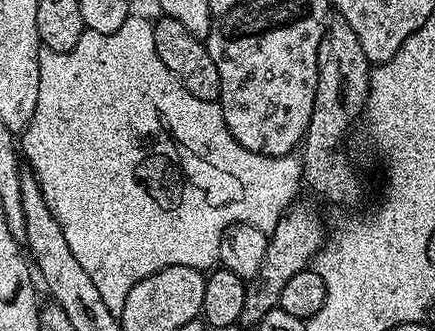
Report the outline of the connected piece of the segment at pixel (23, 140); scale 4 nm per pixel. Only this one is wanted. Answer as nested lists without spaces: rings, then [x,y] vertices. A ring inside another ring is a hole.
[[[131,16],[126,25],[111,34],[101,34],[95,30],[87,30],[80,36],[76,48],[69,52],[52,52],[46,50],[39,53],[40,60],[40,96],[36,96],[36,112],[32,112],[32,120],[20,138],[20,154],[40,184],[40,192],[44,192],[44,200],[52,210],[52,216],[60,224],[64,232],[64,240],[68,240],[68,248],[72,248],[72,256],[80,263],[80,268],[92,276],[92,284],[100,292],[104,304],[114,314],[119,315],[124,308],[128,292],[145,277],[152,276],[160,269],[170,265],[184,265],[199,272],[209,271],[219,265],[220,236],[224,236],[224,228],[239,222],[252,224],[252,228],[260,228],[260,232],[269,235],[280,224],[286,211],[295,205],[294,197],[298,189],[303,189],[304,175],[301,157],[285,154],[279,158],[264,156],[244,148],[234,139],[232,132],[224,124],[224,112],[218,102],[199,100],[192,96],[180,80],[160,60],[160,52],[156,52],[154,27],[151,19]]]

